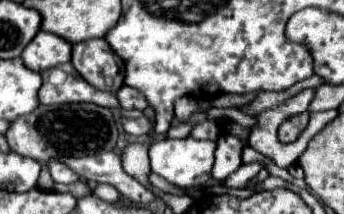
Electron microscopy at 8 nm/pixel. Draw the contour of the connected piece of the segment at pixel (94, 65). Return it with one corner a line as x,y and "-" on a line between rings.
90,39
72,45
72,65
84,81
108,93
124,85
124,63
104,39

